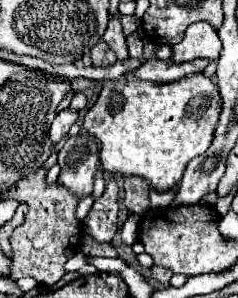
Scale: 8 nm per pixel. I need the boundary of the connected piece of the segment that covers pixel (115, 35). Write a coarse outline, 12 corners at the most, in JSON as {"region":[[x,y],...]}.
{"region":[[109,17],[103,35],[105,43],[117,53],[119,61],[127,57],[123,25]]}

